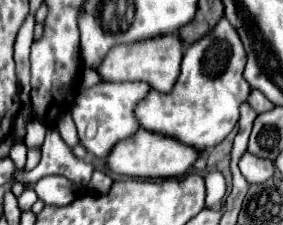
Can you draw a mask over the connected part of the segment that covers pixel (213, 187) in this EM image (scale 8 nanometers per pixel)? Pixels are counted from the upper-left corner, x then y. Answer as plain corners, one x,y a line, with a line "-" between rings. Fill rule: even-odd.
208,172
204,176
204,180
206,180
206,206
218,208
224,198
224,192
226,192
224,176
220,172

